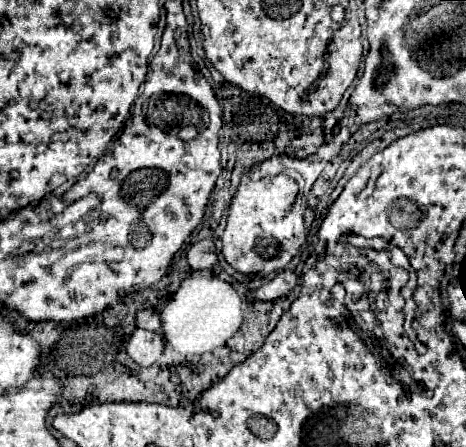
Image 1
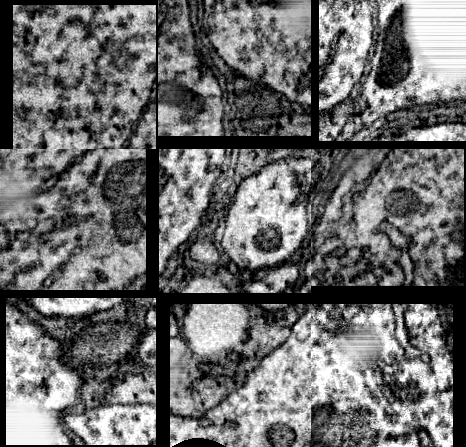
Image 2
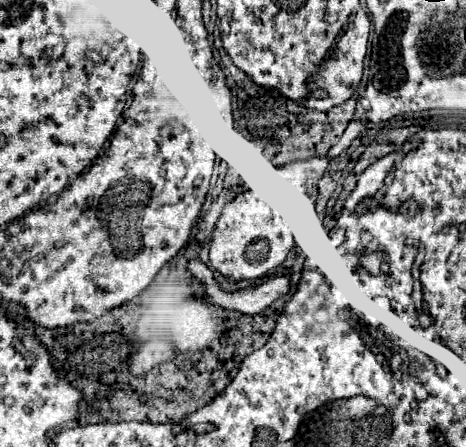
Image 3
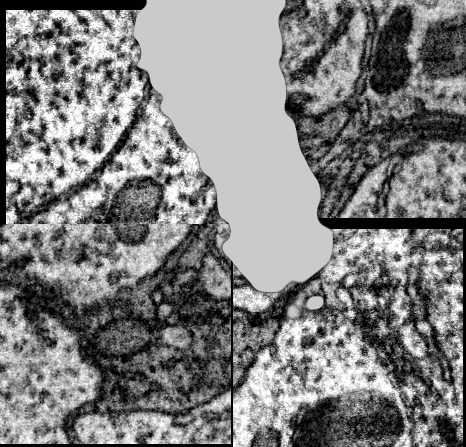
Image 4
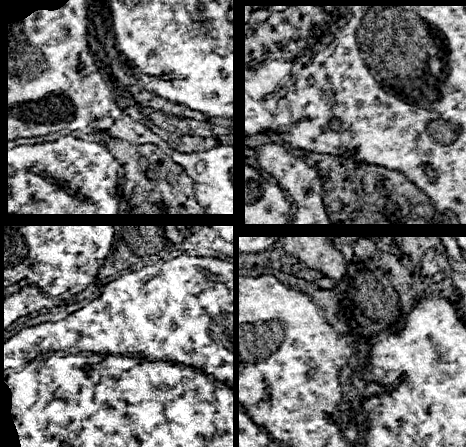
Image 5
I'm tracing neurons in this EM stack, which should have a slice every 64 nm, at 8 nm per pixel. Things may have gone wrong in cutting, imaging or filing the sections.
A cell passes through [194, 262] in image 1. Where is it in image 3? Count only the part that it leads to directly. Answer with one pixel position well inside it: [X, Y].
[251, 302]

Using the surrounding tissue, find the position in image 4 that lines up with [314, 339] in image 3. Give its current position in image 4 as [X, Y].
[316, 338]

